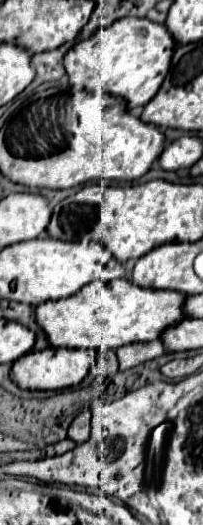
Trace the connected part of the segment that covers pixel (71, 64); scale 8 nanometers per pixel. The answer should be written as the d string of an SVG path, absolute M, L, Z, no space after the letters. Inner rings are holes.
M123 17L113 25L99 29L89 39L75 43L63 57L63 69L71 85L81 85L91 93L109 93L123 97L131 113L143 107L159 91L175 49L175 41L167 27L151 23L149 19Z

